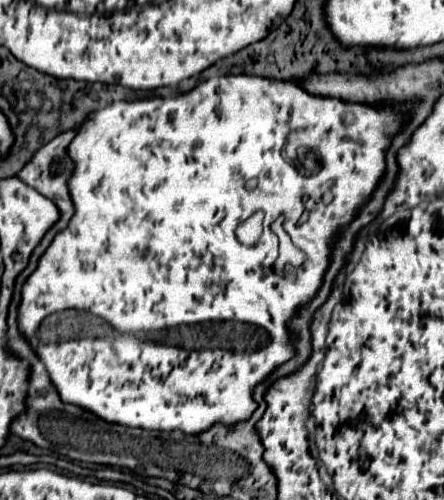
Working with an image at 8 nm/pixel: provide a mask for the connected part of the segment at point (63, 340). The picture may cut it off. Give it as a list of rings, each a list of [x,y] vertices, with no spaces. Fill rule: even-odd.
[[[213,76],[207,82],[199,84],[187,94],[175,97],[151,97],[135,100],[135,102],[113,102],[107,108],[91,114],[91,118],[79,128],[77,136],[69,144],[69,156],[75,162],[73,180],[69,180],[71,198],[75,204],[75,216],[71,224],[61,230],[47,252],[41,256],[37,270],[27,278],[23,286],[23,300],[19,306],[19,328],[31,342],[33,350],[43,360],[51,382],[57,386],[61,400],[77,404],[105,422],[119,422],[131,428],[145,430],[183,430],[187,434],[197,434],[211,428],[215,422],[241,422],[247,420],[255,402],[251,398],[253,386],[267,378],[279,364],[287,362],[293,356],[293,336],[285,330],[287,320],[291,320],[297,310],[309,302],[327,270],[327,258],[331,246],[341,232],[341,226],[349,224],[357,210],[369,202],[371,192],[385,172],[385,150],[393,138],[393,132],[399,130],[403,114],[391,114],[391,106],[369,106],[369,104],[353,104],[337,98],[319,98],[301,90],[293,82],[283,80],[267,80],[259,76]],[[351,112],[355,120],[351,124],[343,122],[343,114]],[[255,178],[257,186],[249,190],[245,184]],[[255,212],[263,212],[263,230],[255,246],[245,246],[235,240],[235,230],[239,222],[247,220]],[[283,216],[283,228],[291,236],[293,244],[305,252],[305,262],[299,268],[289,266],[291,274],[275,274],[271,268],[277,260],[277,234],[271,230],[271,222]]]

